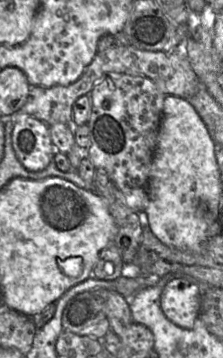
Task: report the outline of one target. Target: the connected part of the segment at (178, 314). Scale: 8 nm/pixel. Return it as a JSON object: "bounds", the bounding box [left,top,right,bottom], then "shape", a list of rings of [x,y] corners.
{"bounds":[161,277,202,329],"shape":[[[191,277],[173,278],[161,293],[161,308],[175,325],[192,329],[199,316],[202,287]]]}

